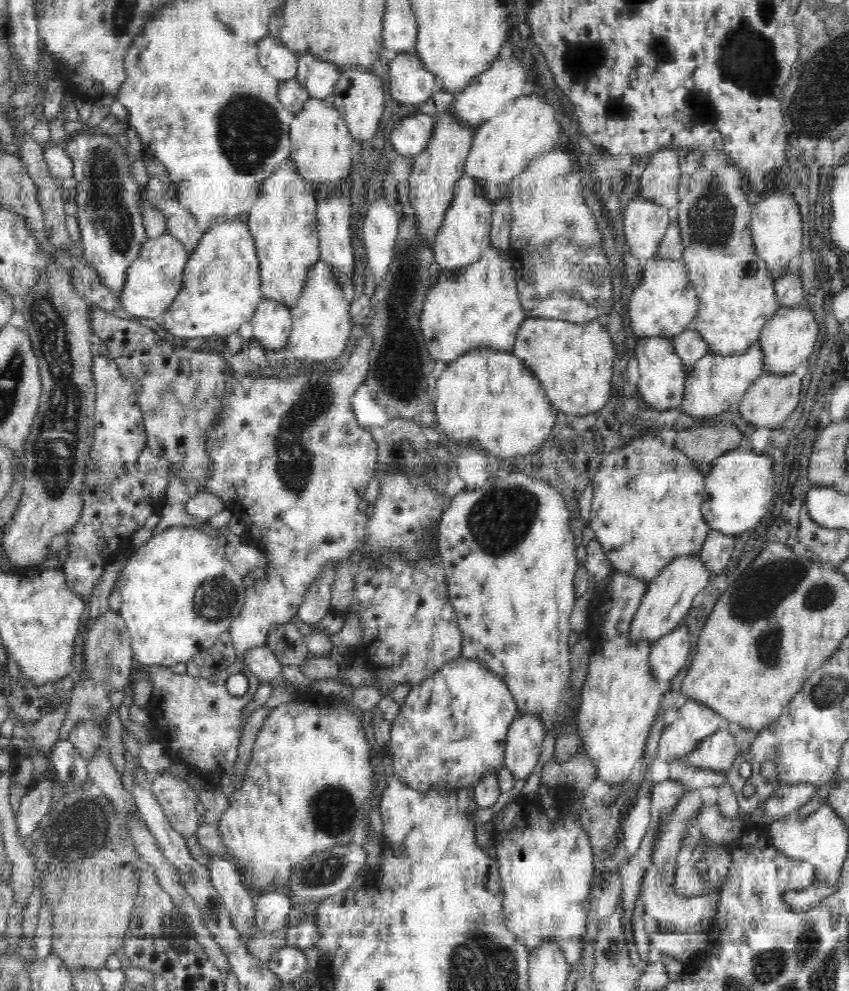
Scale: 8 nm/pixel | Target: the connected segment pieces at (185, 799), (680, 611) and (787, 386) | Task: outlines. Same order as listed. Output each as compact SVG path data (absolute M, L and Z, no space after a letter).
M169 772L154 774L150 789L164 809L172 829L188 839L193 837L201 823L196 812L198 797L186 781Z
M678 556L662 568L661 572L648 585L640 606L629 628L629 640L647 640L654 643L662 636L683 624L688 610L692 608L694 597L710 584L712 575L698 556Z
M798 370L792 374L774 374L773 372L763 372L744 393L743 399L739 404L739 412L742 420L749 422L755 429L763 428L780 428L784 424L784 420L790 416L791 412L796 410L798 400L800 400L800 385L802 384L802 370Z

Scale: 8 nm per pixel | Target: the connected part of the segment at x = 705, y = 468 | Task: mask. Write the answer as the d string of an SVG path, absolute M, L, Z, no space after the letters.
M718 422L711 426L678 431L674 446L692 459L700 473L706 476L710 473L714 460L738 448L743 436L736 425Z

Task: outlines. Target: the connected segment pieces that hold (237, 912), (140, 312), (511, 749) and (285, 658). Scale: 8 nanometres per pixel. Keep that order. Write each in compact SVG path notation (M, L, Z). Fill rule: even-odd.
M210 854L210 881L220 893L234 924L234 929L246 940L255 932L255 900L250 896L233 861Z
M169 233L148 239L136 260L128 267L126 282L118 294L128 314L138 318L157 318L168 310L183 286L183 272L188 262L187 249Z
M520 713L508 729L504 765L516 780L528 778L540 760L544 723L537 714Z
M286 623L268 630L265 644L274 651L276 658L284 666L302 666L313 654L306 647L304 635L294 623Z

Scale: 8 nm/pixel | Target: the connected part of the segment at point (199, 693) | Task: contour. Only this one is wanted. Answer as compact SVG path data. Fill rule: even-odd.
M239 659L210 678L192 677L188 673L176 674L170 667L152 664L144 666L144 671L150 675L153 686L154 705L149 707L152 726L159 730L170 755L192 768L203 780L205 788L225 786L225 794L230 799L232 792L240 788L243 780L242 775L234 773L234 764L238 758L238 746L244 728L242 724L245 724L244 708L247 708L262 680ZM239 672L248 676L250 688L244 696L230 696L226 679Z

